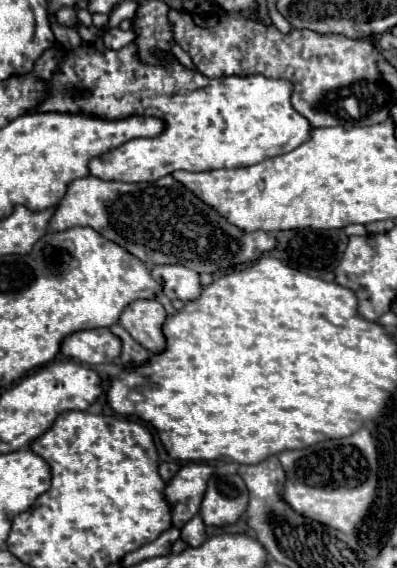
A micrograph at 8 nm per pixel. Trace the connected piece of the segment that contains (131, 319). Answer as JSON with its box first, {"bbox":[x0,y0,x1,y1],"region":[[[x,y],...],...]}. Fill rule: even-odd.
{"bbox":[120,298,164,352],"region":[[[148,298],[130,302],[120,316],[120,324],[130,332],[136,342],[140,342],[146,350],[152,352],[164,346],[164,334],[160,334],[160,322],[164,322],[164,318],[164,306]]]}

